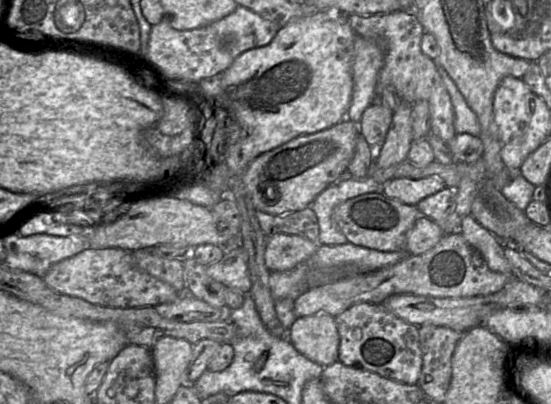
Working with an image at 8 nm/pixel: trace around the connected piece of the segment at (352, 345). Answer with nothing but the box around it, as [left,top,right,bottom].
[335,303,422,384]

